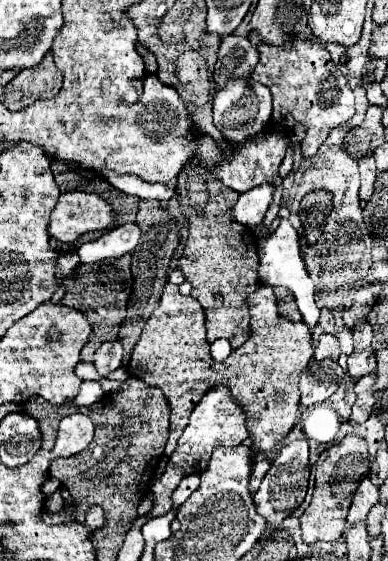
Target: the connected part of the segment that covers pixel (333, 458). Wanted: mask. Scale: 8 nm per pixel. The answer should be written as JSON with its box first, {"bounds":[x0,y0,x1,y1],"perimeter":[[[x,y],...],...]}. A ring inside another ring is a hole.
{"bounds":[301,435,369,545],"perimeter":[[[347,435],[341,443],[327,447],[317,461],[317,473],[323,473],[315,477],[315,491],[311,505],[301,515],[301,537],[307,545],[317,541],[337,541],[343,537],[347,527],[347,511],[353,501],[355,489],[359,483],[369,475],[369,455],[367,455],[367,443],[361,437]]]}

